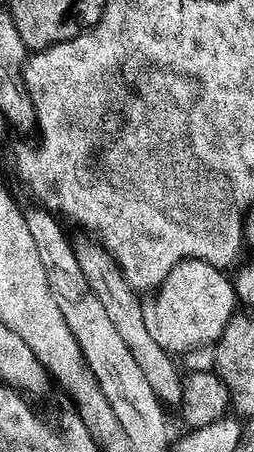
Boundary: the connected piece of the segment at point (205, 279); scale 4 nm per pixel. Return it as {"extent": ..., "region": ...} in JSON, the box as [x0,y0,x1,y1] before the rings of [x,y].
{"extent":[153,262,237,356],"region":[[[182,262],[159,288],[159,303],[153,312],[153,329],[156,340],[172,356],[199,350],[202,346],[214,347],[223,337],[225,328],[237,312],[237,286],[218,266],[207,262]]]}

